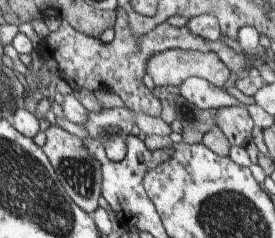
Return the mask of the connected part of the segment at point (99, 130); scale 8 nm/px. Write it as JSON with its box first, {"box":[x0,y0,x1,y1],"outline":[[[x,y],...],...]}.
{"box":[79,108,168,162],"outline":[[[101,108],[98,112],[87,112],[86,120],[79,124],[88,133],[88,139],[102,143],[107,157],[114,162],[121,161],[127,153],[127,141],[132,127],[145,135],[165,136],[168,127],[162,118],[154,118],[129,108]]]}

